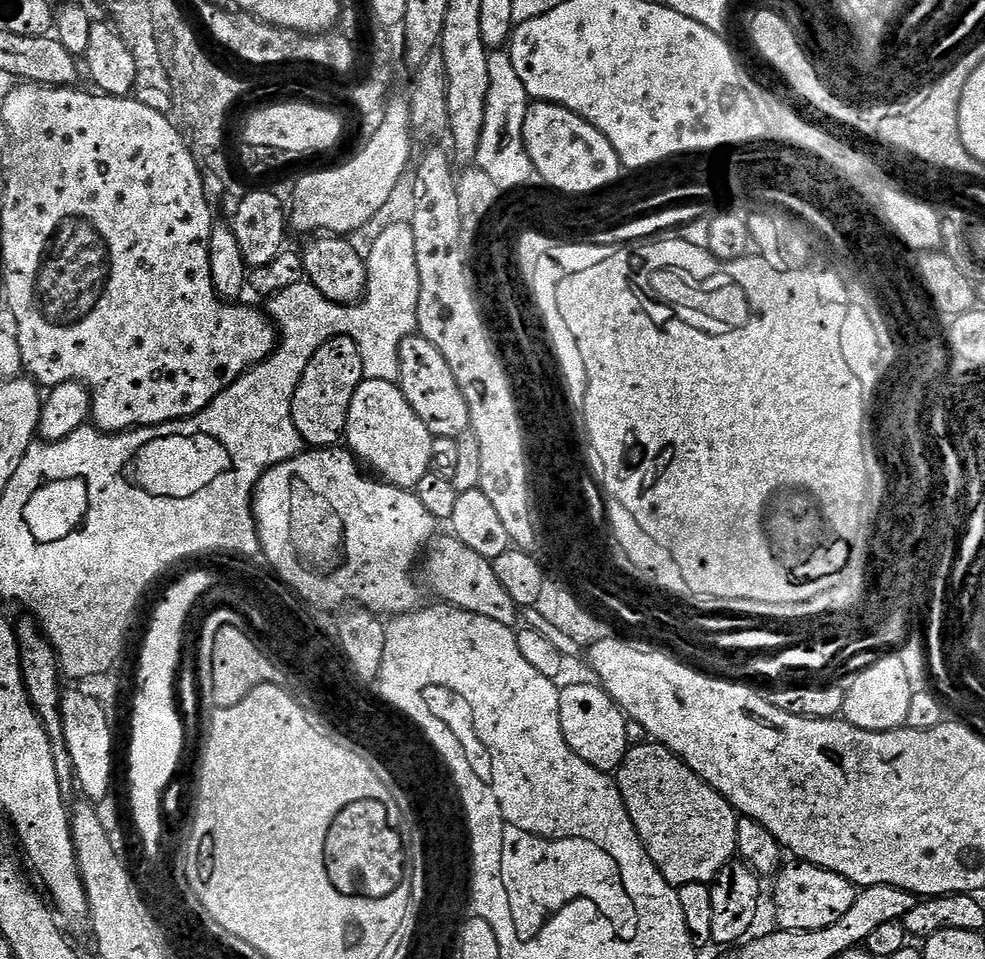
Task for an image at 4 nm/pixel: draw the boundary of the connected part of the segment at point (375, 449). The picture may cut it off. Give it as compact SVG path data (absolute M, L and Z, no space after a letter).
M364 379L358 390L354 390L348 411L346 444L357 460L373 468L371 471L379 479L399 488L415 489L426 473L433 471L433 439L422 418L406 402L399 383Z

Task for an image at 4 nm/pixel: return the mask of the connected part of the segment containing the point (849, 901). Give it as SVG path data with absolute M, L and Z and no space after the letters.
M788 862L781 867L775 877L776 883L776 920L784 930L822 930L856 901L857 885L851 884L842 874L820 868L816 864Z

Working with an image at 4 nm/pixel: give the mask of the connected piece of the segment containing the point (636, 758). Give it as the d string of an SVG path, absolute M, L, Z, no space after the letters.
M655 742L631 745L614 779L620 787L626 814L630 814L630 822L634 822L634 830L638 830L638 838L646 854L650 854L654 866L658 866L662 878L666 878L668 884L677 889L690 882L711 885L722 866L733 863L737 855L738 838L736 809L730 801L722 798L722 794L715 792L698 773L690 770L690 766L678 759L671 750Z

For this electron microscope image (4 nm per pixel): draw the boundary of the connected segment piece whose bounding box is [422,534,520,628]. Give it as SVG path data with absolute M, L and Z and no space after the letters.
M442 534L433 539L423 557L422 572L423 568L429 586L447 605L490 618L491 621L500 622L511 628L517 625L516 618L518 622L520 616L518 607L498 580L493 563L482 558L455 536Z

